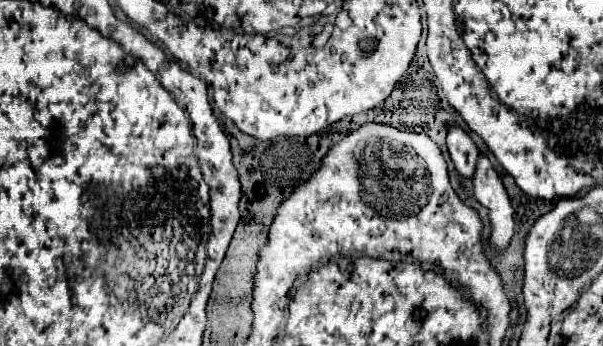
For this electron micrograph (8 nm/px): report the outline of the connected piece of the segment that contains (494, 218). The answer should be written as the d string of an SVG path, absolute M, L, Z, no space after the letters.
M480 156L478 170L474 174L474 198L488 210L488 218L492 224L490 230L490 244L500 254L506 250L512 230L514 230L514 210L510 206L508 194L500 182L500 176L492 168L490 160L486 156Z

